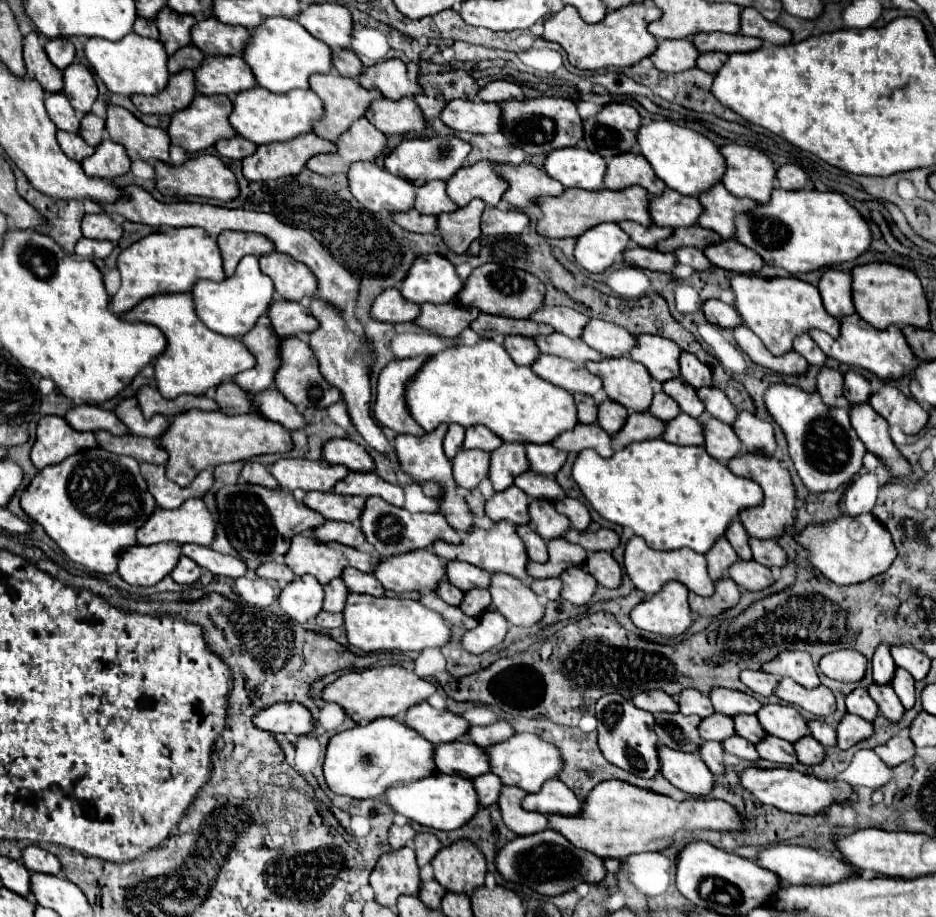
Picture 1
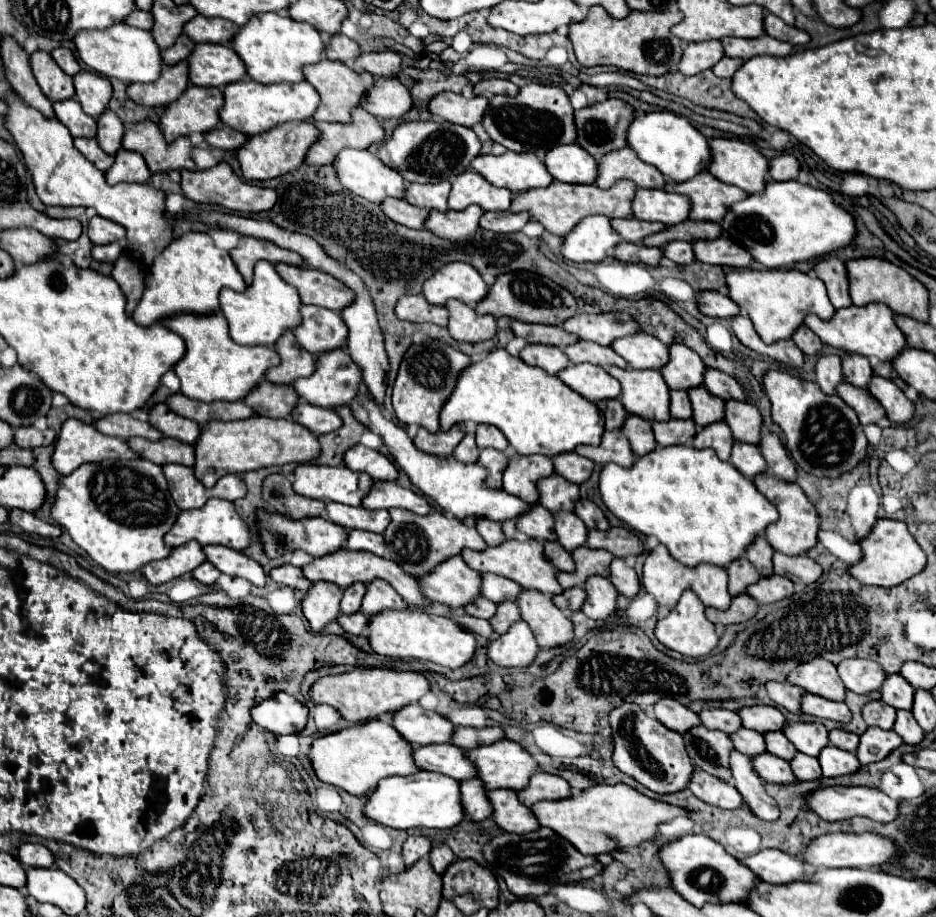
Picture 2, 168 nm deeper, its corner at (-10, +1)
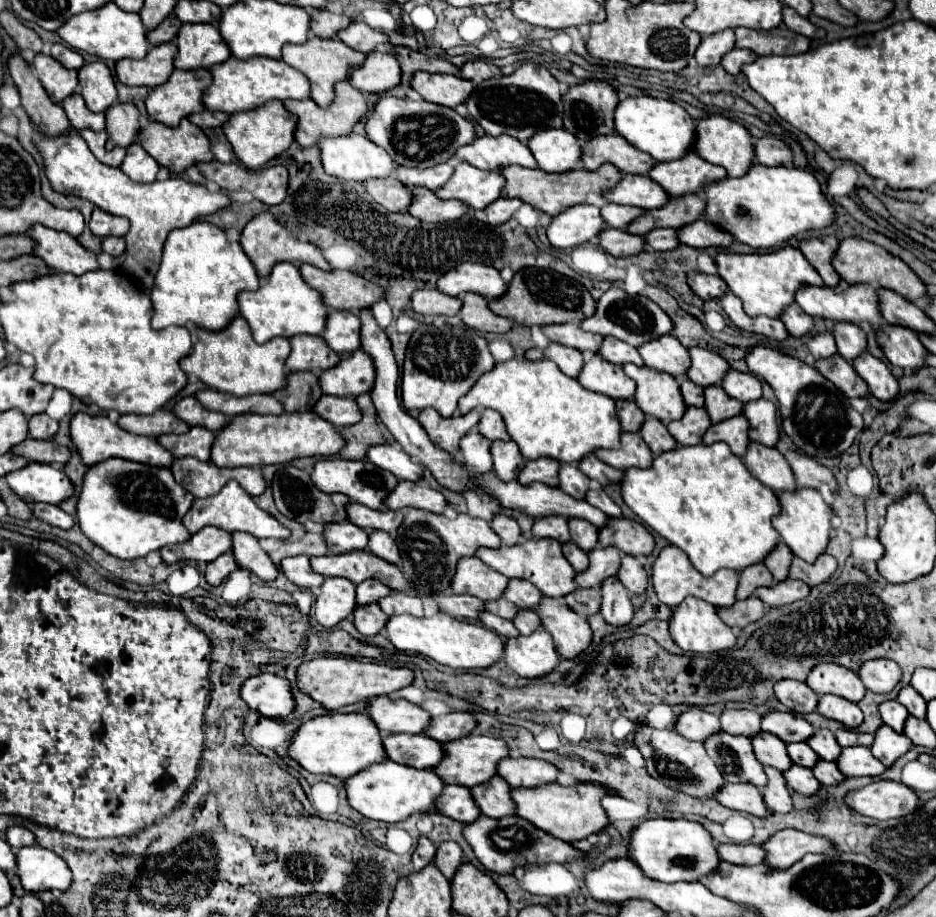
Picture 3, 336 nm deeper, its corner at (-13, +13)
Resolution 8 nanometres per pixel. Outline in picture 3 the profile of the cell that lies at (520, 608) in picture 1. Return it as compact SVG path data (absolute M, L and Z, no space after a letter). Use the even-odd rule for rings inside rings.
M543 598L537 614L541 616L543 628L553 636L561 658L573 660L589 648L593 640L589 622L569 610L569 606L561 606L553 598Z

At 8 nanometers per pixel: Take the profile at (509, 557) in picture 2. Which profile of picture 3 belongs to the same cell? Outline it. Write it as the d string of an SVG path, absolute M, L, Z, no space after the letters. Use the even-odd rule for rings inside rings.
M533 538L533 540L527 540L527 542L511 546L511 548L501 546L497 550L491 550L491 548L477 550L477 558L481 558L489 568L501 572L507 578L529 580L549 598L561 598L577 588L577 584L575 584L577 572L573 570L573 566L569 566L567 558L561 554L561 544L551 538L543 538L543 540Z

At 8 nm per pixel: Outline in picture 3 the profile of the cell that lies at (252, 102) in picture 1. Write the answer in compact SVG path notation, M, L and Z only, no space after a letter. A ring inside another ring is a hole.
M229 58L223 64L209 68L213 82L205 88L201 100L207 110L219 110L225 114L253 110L263 106L269 100L305 100L309 98L309 80L299 72L291 70L283 60L271 58L249 58L249 62L241 62L237 58Z

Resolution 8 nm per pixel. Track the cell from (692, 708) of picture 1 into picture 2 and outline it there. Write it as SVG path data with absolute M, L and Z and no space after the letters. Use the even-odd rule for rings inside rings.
M724 708L702 710L700 712L700 720L702 720L704 726L708 726L712 730L722 730L726 734L732 734L742 726L738 714L732 712L732 710L724 710Z

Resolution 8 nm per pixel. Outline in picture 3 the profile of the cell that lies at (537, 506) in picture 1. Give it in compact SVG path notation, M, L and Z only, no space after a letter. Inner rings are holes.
M579 518L569 520L569 530L571 530L571 540L577 546L581 546L581 550L589 552L589 550L593 550L597 546L599 530L593 524L589 524L587 520L579 520Z

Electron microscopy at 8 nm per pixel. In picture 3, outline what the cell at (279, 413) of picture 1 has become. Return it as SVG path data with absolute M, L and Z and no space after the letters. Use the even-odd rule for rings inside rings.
M323 396L313 412L321 418L331 422L335 428L345 428L357 424L361 420L361 410L353 398L339 398L339 396Z

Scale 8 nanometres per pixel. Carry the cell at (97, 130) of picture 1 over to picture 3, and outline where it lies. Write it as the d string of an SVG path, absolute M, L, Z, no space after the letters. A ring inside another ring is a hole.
M113 104L107 110L107 132L113 146L131 146L141 130L139 110L133 104Z

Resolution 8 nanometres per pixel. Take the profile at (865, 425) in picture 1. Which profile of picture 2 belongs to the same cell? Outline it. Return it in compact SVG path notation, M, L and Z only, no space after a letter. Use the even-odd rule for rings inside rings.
M842 382L838 386L838 394L848 406L856 410L860 424L876 424L878 420L886 418L886 410L882 410L882 404L868 390L856 390L856 386Z

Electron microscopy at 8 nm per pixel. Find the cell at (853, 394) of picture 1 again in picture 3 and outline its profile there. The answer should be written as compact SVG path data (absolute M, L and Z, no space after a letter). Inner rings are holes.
M837 322L833 326L833 336L837 342L839 354L847 362L853 362L861 352L867 350L865 332L859 326L849 326L849 322Z

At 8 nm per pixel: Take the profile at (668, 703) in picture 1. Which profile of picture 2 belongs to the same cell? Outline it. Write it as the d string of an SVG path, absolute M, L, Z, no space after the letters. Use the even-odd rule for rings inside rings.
M662 698L654 704L654 716L668 728L684 734L686 730L700 724L700 718L696 712L686 708L680 702L674 702L674 698Z

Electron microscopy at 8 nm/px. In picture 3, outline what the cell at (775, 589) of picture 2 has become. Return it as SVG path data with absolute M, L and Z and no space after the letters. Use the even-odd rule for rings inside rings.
M787 578L787 582L779 582L773 588L757 588L755 596L759 600L763 600L767 606L779 608L779 606L787 606L787 604L797 602L797 598L807 598L809 590L811 588L805 582Z

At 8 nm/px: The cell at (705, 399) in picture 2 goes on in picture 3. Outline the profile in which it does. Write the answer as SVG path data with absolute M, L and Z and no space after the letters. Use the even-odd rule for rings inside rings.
M709 386L705 388L705 410L711 416L711 422L723 422L725 418L733 418L741 414L743 402L737 402L735 398L729 398L721 386Z

